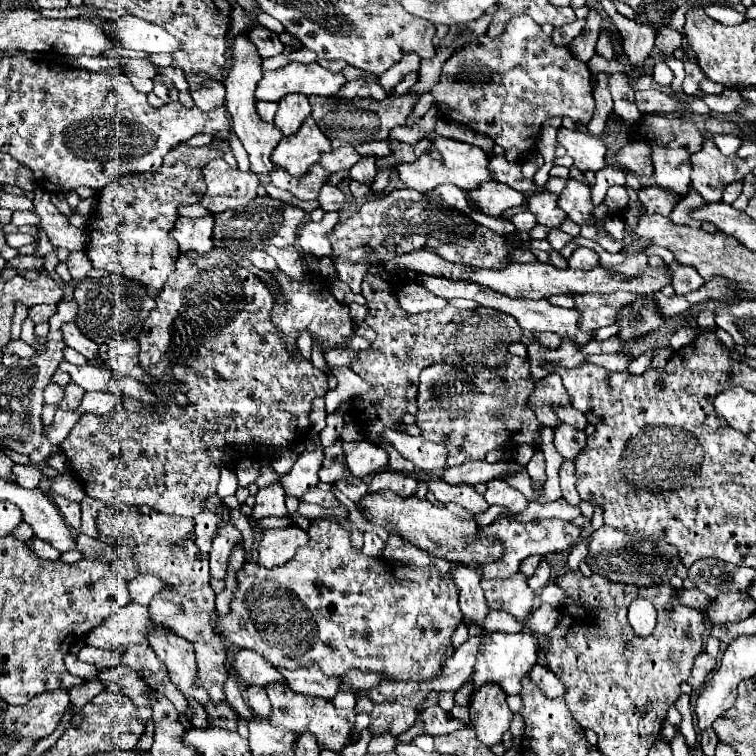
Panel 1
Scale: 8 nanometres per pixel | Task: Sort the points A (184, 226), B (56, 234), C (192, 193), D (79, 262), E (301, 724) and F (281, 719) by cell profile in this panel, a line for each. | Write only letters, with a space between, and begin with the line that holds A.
A
B
C
D
E F

